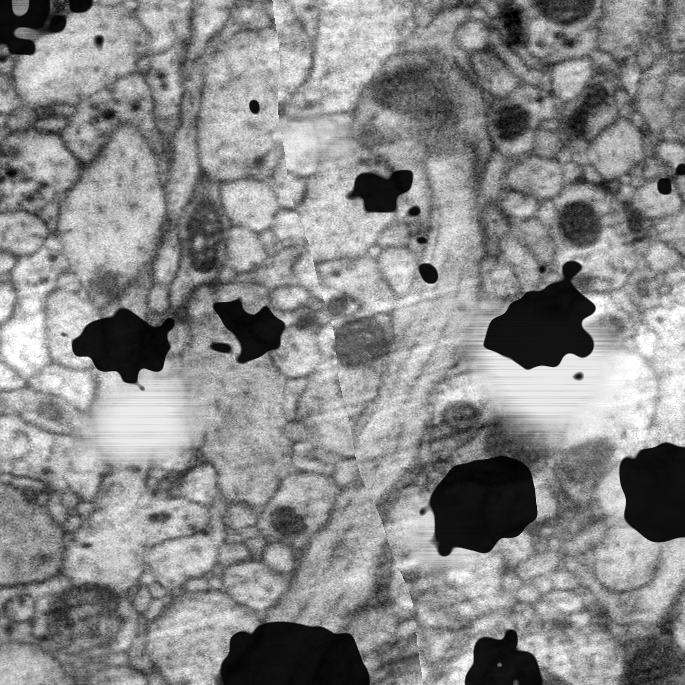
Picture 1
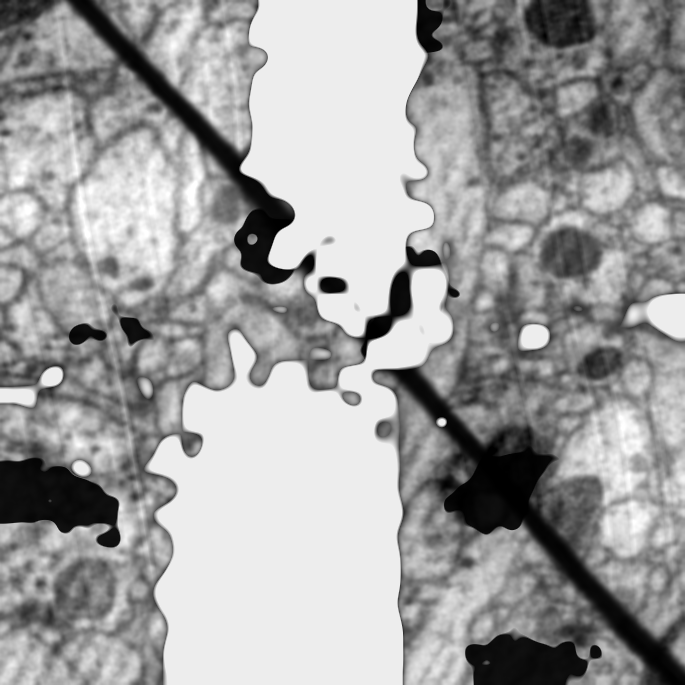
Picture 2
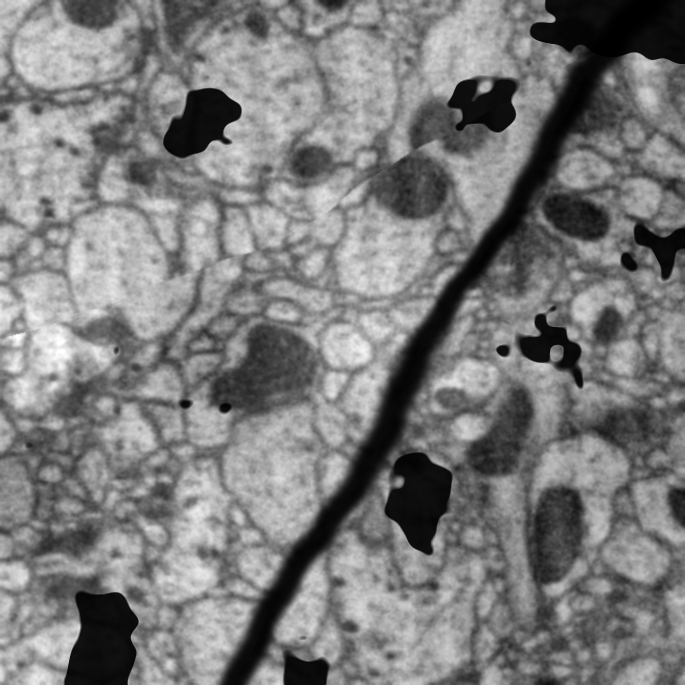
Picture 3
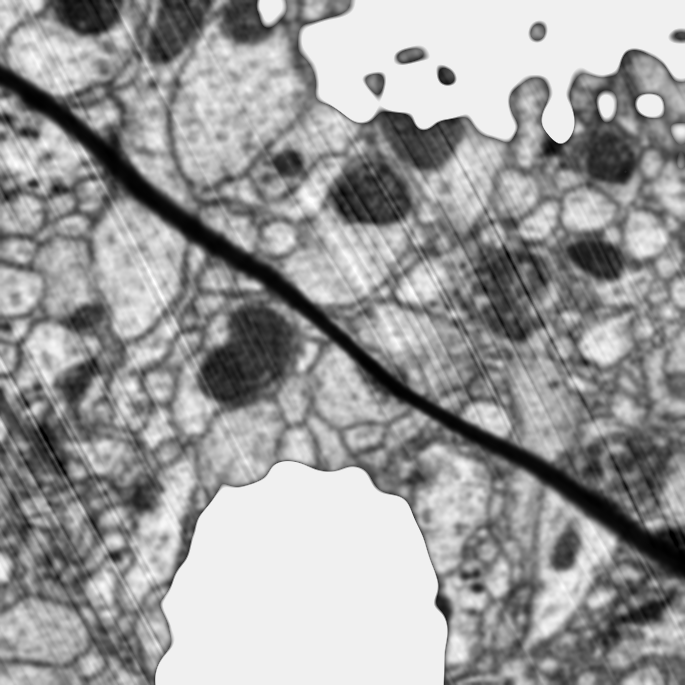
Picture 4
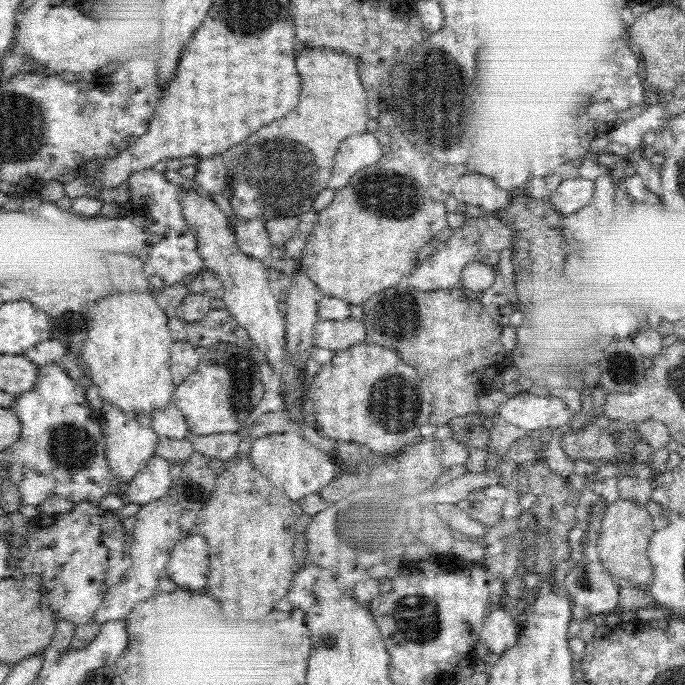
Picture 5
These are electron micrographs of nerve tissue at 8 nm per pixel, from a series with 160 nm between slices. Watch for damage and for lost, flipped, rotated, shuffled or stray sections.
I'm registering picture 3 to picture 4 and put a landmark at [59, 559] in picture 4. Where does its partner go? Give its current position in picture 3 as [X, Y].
[81, 566]

